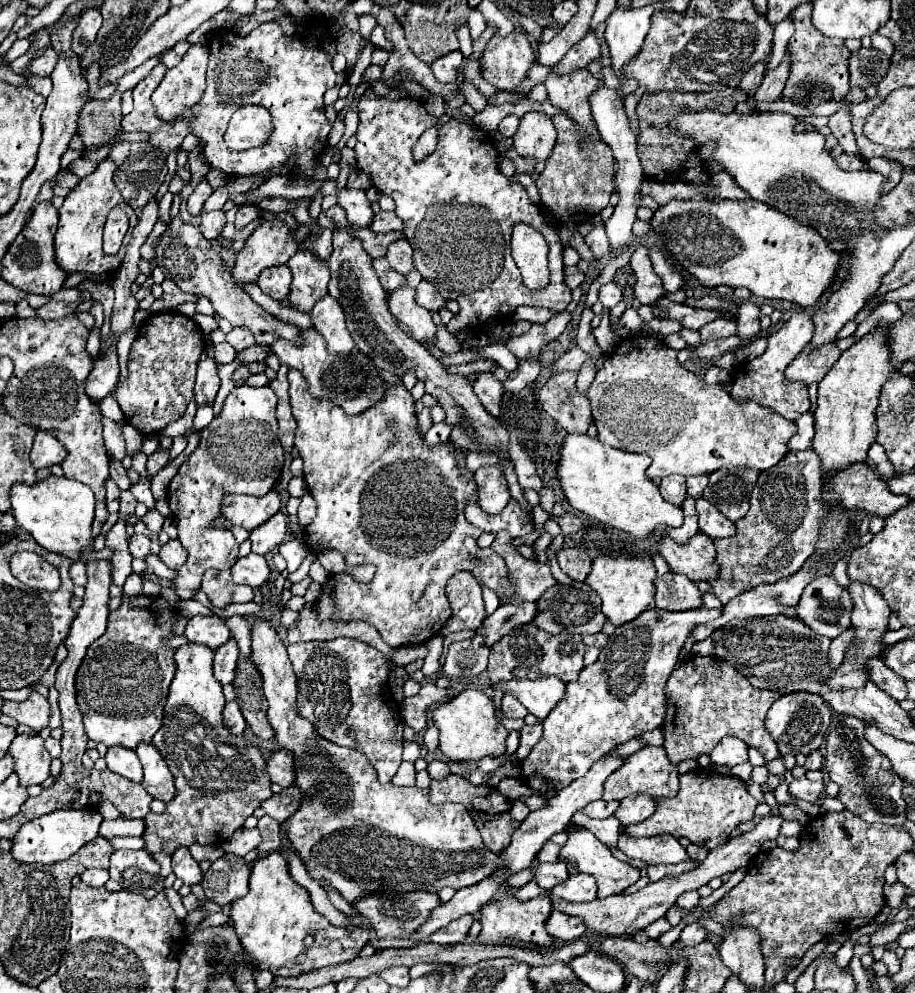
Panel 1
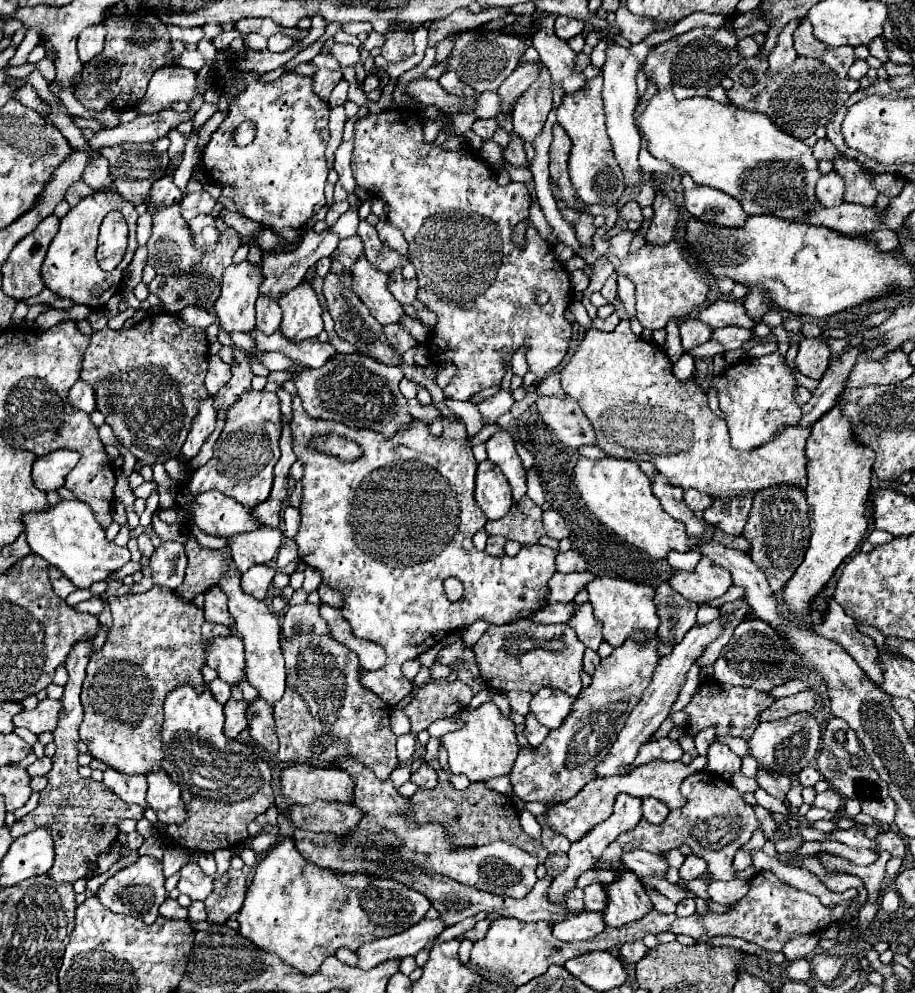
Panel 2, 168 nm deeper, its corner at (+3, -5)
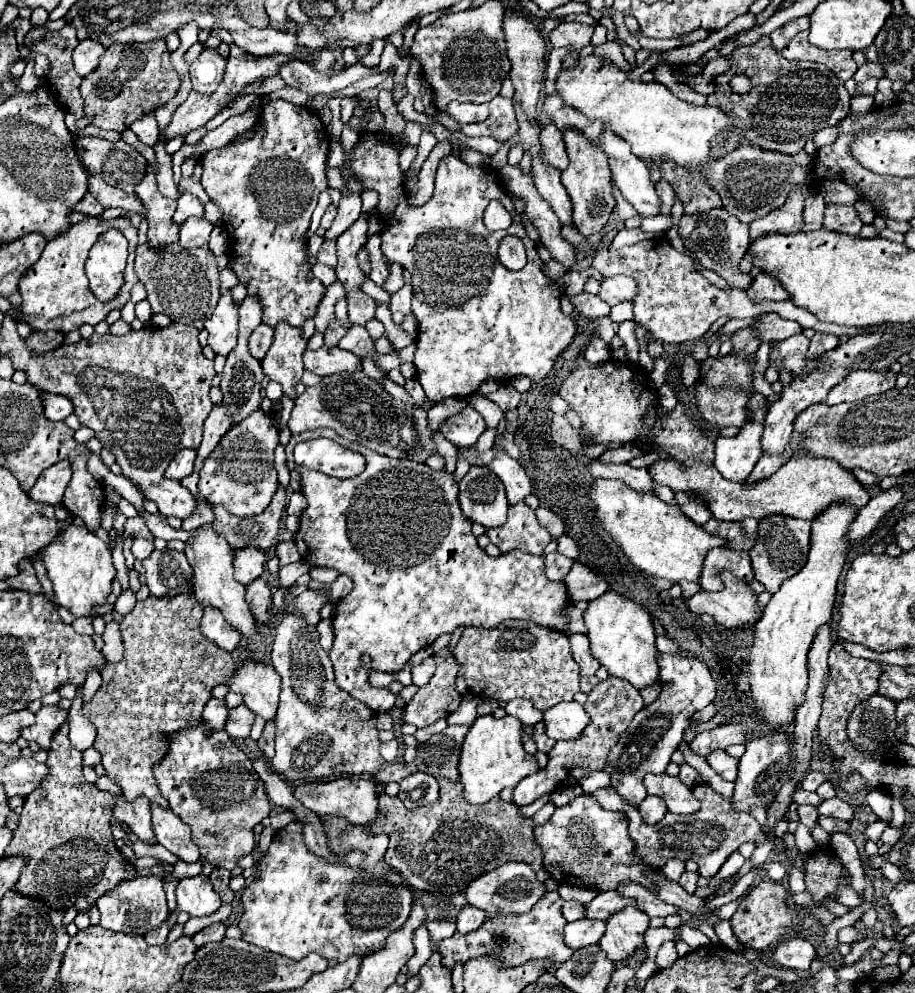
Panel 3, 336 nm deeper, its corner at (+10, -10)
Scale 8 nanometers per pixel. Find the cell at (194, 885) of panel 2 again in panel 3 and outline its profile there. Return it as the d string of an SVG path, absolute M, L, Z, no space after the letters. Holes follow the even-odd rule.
M208 876L180 880L176 888L176 898L178 898L178 910L188 912L190 916L208 916L216 912L222 904Z

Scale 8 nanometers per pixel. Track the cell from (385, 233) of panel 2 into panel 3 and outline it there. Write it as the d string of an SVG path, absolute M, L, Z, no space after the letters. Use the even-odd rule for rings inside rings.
M390 262L390 276L388 276L388 280L382 284L382 288L392 296L392 294L398 292L402 286L404 286L404 280L402 280L402 266Z

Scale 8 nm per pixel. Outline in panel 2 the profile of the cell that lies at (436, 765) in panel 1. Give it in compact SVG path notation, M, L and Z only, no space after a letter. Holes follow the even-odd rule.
M423 763L413 775L411 775L411 781L413 783L417 783L419 787L435 787L435 783L437 783L437 773L435 773L435 769L431 767L431 765L427 765L427 763Z

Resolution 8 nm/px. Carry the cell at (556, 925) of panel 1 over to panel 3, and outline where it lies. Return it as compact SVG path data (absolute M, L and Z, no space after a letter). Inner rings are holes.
M588 918L576 920L564 926L564 942L574 950L588 944L598 944L604 930L606 930L604 920L588 920Z

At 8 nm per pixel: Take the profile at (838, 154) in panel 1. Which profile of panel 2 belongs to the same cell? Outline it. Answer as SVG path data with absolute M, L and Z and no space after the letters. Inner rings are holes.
M831 171L817 181L817 191L815 193L819 195L819 201L823 203L823 207L835 207L843 201L845 179L837 171Z

